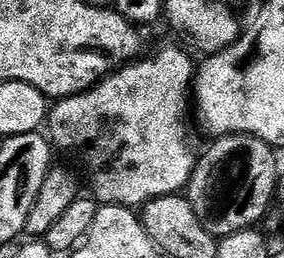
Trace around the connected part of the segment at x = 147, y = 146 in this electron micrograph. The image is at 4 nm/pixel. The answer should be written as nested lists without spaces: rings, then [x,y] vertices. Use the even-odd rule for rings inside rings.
[[[165,48],[158,56],[145,59],[138,58],[118,67],[114,76],[106,75],[96,88],[56,101],[49,109],[47,132],[52,143],[60,151],[62,148],[77,155],[78,162],[89,175],[92,199],[102,205],[119,204],[123,208],[136,209],[160,196],[184,193],[197,166],[198,157],[193,156],[193,144],[189,141],[195,63],[181,48]]]

